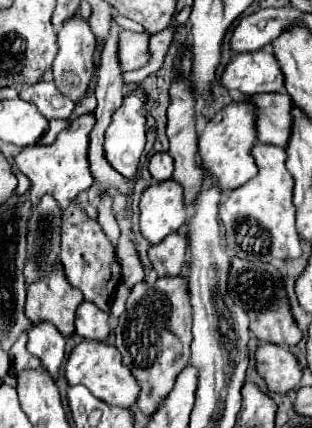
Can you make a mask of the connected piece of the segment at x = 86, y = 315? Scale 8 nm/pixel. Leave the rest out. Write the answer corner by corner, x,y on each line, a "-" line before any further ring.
83,302
77,308
77,318
75,318
75,326
77,326
77,334
87,338
87,340
105,340
111,332
111,324
109,324
109,314
99,310
95,304
91,302

